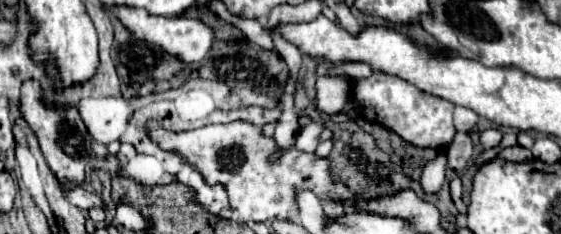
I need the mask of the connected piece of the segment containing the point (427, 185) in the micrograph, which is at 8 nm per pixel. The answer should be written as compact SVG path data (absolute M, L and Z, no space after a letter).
M437 155L435 161L427 163L427 167L423 169L419 183L421 183L421 189L427 193L427 195L435 195L443 187L443 181L445 181L445 165L447 159L445 155Z

